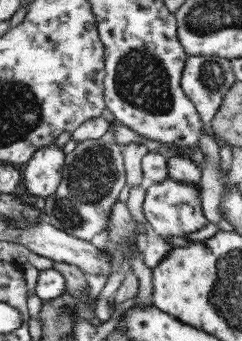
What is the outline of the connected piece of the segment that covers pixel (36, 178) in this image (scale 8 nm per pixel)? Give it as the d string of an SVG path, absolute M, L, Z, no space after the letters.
M57 144L35 152L23 174L26 188L34 197L46 199L54 196L65 176L67 154Z

